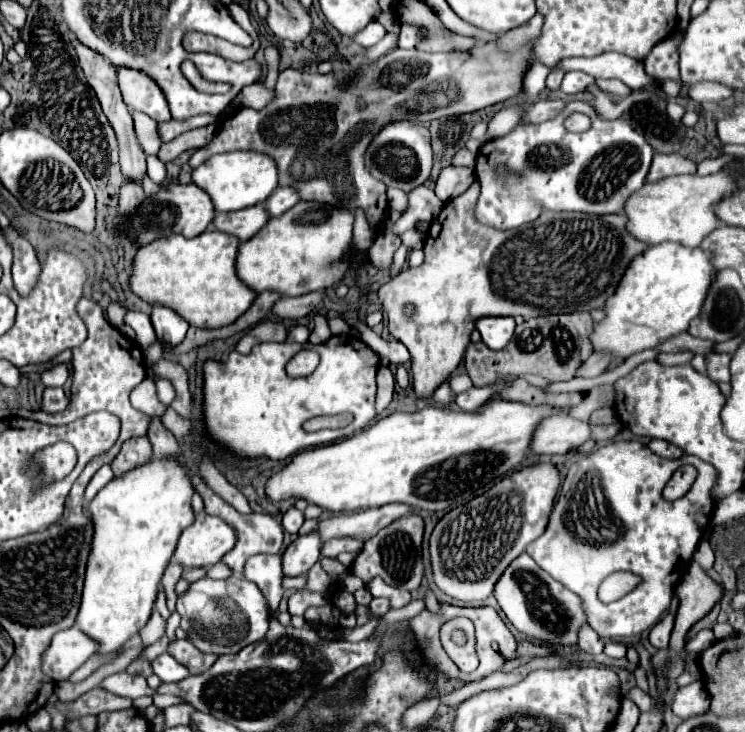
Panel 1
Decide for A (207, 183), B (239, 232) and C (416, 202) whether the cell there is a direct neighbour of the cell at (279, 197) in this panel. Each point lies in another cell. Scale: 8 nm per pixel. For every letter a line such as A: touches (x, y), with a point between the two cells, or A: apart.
A: touches (270, 195)
B: touches (266, 210)
C: apart

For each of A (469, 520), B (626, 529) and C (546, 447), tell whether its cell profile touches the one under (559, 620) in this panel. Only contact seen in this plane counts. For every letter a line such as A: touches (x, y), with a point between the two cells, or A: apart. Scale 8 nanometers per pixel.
A: touches (504, 570)
B: touches (560, 583)
C: apart

